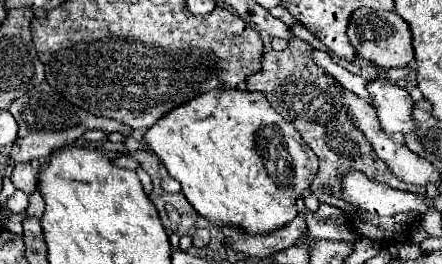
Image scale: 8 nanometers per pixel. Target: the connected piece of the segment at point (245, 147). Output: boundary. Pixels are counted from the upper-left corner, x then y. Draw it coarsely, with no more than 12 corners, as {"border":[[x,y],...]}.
{"border":[[262,93],[144,135],[208,223],[270,235],[318,157]]}

